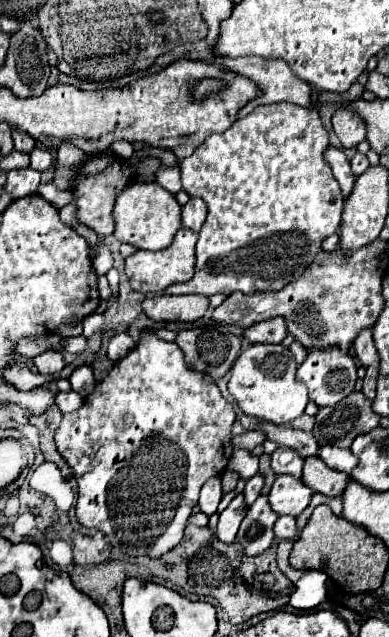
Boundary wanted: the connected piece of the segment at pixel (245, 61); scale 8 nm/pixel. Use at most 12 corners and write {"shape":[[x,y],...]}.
{"shape":[[282,59],[220,61],[264,89],[262,103],[314,107],[312,87]]}

